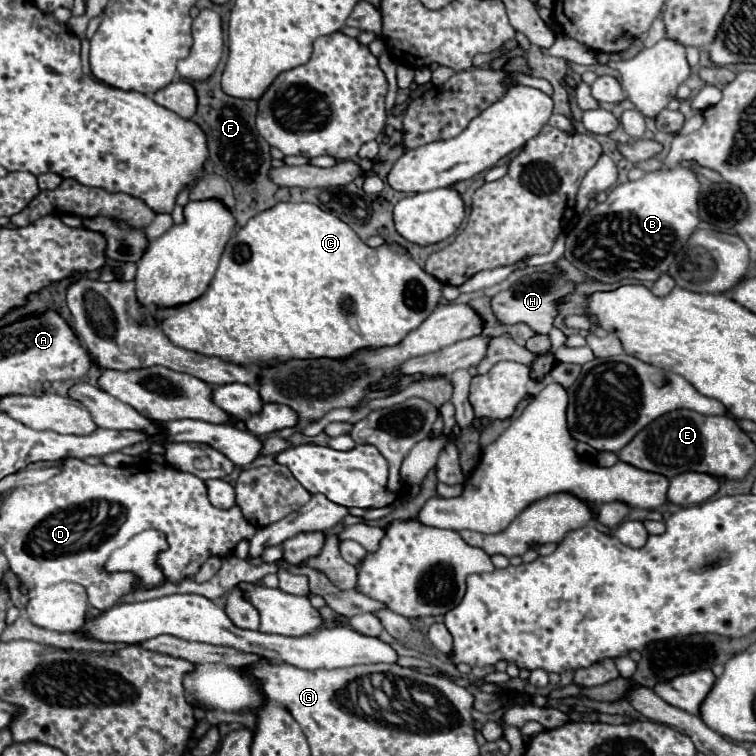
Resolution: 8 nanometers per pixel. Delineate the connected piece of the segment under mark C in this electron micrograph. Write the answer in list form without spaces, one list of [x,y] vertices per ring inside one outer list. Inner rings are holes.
[[[279,202],[273,208],[255,214],[245,226],[237,228],[237,232],[229,238],[225,252],[221,256],[217,274],[211,280],[211,284],[203,296],[199,296],[197,300],[191,300],[187,304],[175,306],[175,308],[157,308],[155,316],[161,324],[161,330],[175,346],[185,348],[185,350],[193,350],[199,354],[207,354],[207,356],[219,356],[219,358],[231,360],[241,366],[271,364],[271,360],[291,360],[291,358],[319,358],[319,356],[343,358],[359,348],[367,348],[367,346],[381,348],[381,346],[391,346],[391,344],[397,344],[399,340],[403,340],[403,336],[407,336],[407,332],[417,328],[439,306],[441,288],[443,288],[443,284],[439,280],[435,280],[431,274],[423,272],[403,246],[399,246],[395,242],[391,242],[391,244],[385,242],[377,248],[371,248],[335,214],[329,214],[309,202]]]

